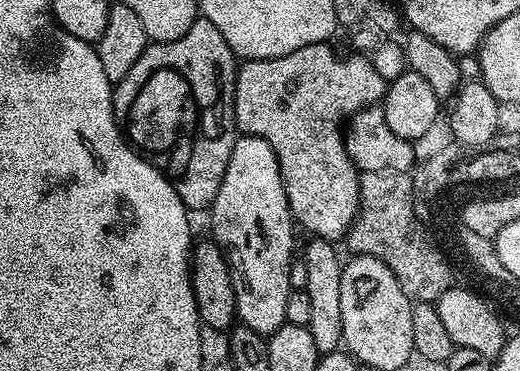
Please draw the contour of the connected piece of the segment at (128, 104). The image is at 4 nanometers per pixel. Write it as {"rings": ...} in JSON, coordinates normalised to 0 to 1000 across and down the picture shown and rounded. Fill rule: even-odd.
{"rings":[[[390,43],[344,108],[281,124],[252,194],[223,224],[217,310],[258,404],[315,469],[356,563],[400,569],[460,369],[448,288],[460,159],[429,108],[429,86]]]}

